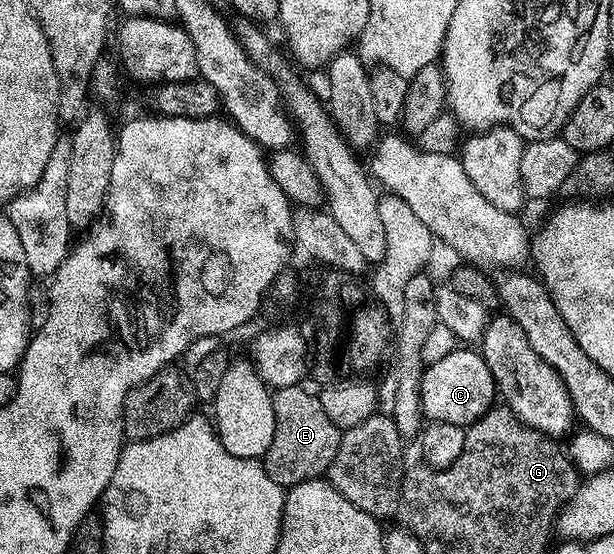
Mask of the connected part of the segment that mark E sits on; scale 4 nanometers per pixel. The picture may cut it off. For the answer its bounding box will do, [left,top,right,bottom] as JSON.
[264,385,342,489]

